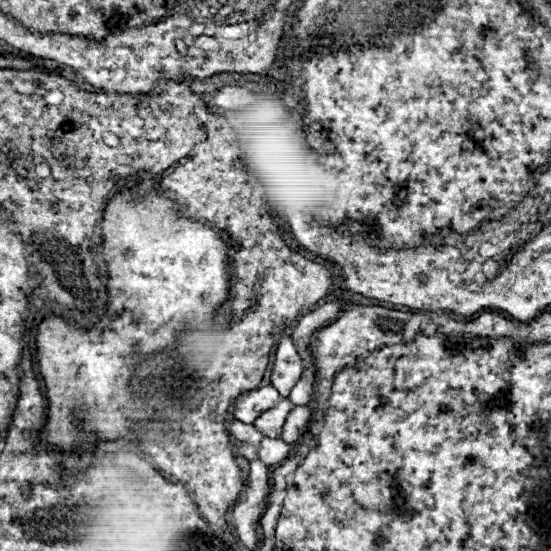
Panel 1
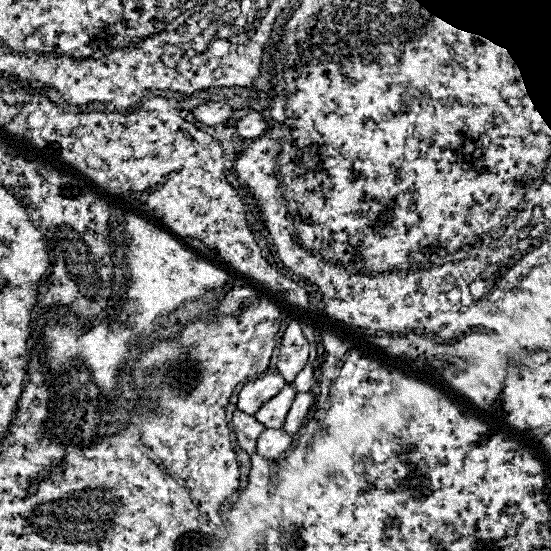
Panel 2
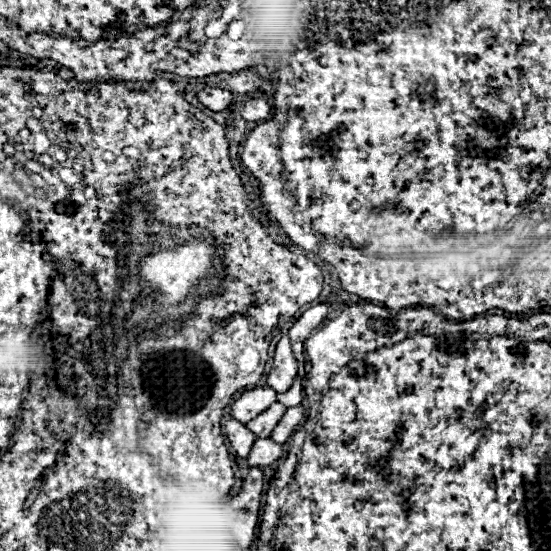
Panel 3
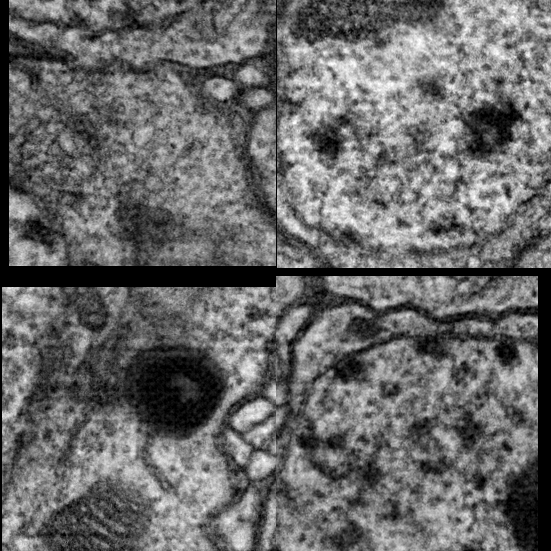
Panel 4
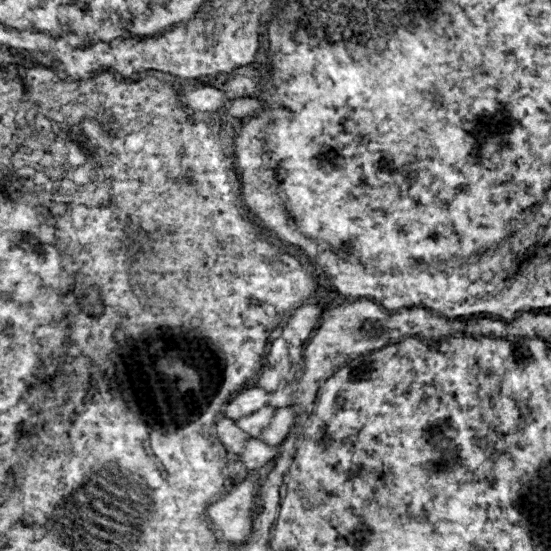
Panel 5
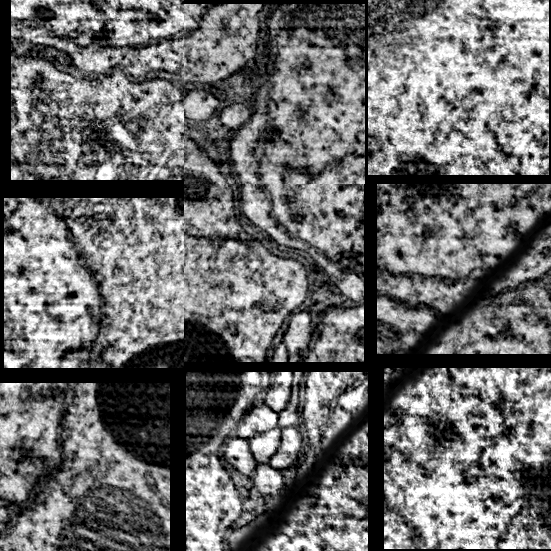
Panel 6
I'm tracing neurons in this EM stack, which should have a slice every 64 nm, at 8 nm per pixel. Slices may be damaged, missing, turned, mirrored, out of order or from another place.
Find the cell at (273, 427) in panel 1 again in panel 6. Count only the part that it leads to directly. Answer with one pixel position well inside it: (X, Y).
(263, 448)

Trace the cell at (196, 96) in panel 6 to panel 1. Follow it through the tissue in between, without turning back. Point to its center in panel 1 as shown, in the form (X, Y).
(231, 98)

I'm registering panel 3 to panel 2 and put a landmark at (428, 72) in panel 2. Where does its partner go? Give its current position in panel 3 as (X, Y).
(438, 59)

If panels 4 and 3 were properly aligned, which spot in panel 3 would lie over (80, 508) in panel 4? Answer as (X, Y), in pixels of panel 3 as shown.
(79, 497)

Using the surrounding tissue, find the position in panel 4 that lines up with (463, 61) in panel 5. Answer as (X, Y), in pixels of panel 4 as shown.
(464, 53)

